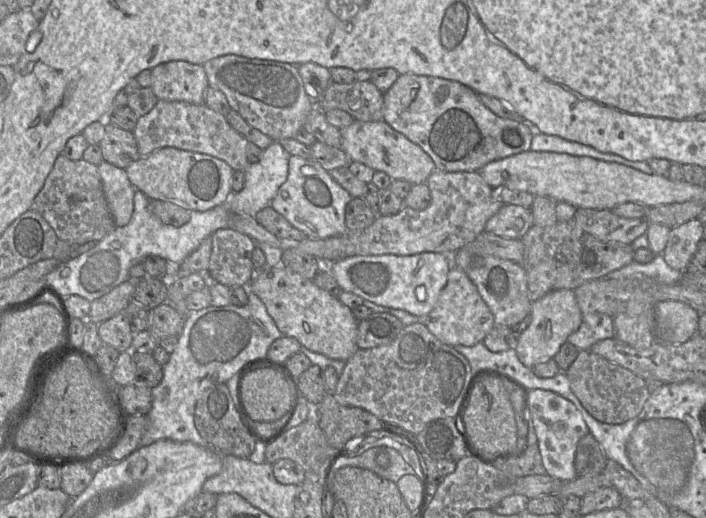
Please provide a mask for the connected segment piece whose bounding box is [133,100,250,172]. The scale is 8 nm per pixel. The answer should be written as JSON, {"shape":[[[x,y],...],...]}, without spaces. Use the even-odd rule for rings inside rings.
{"shape":[[[158,100],[149,113],[138,118],[133,134],[141,157],[160,148],[174,147],[211,155],[225,161],[234,171],[244,172],[250,164],[246,154],[248,139],[237,132],[223,114],[205,104]]]}

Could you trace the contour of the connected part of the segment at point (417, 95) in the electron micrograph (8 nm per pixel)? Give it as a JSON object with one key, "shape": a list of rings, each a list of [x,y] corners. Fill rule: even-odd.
{"shape":[[[413,73],[400,74],[383,97],[382,120],[426,152],[436,170],[479,171],[492,161],[529,151],[536,132],[524,123],[496,115],[483,105],[474,90],[454,80]]]}

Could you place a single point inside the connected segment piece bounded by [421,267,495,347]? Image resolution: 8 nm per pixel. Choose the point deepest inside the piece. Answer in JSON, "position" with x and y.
{"position":[460,316]}

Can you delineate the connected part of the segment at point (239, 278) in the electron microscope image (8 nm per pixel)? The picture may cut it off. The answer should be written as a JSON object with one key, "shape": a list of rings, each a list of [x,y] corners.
{"shape":[[[220,228],[211,235],[212,249],[209,265],[206,271],[206,286],[209,279],[226,286],[243,287],[250,284],[254,278],[252,252],[257,247],[256,242],[247,235],[230,228]]]}

